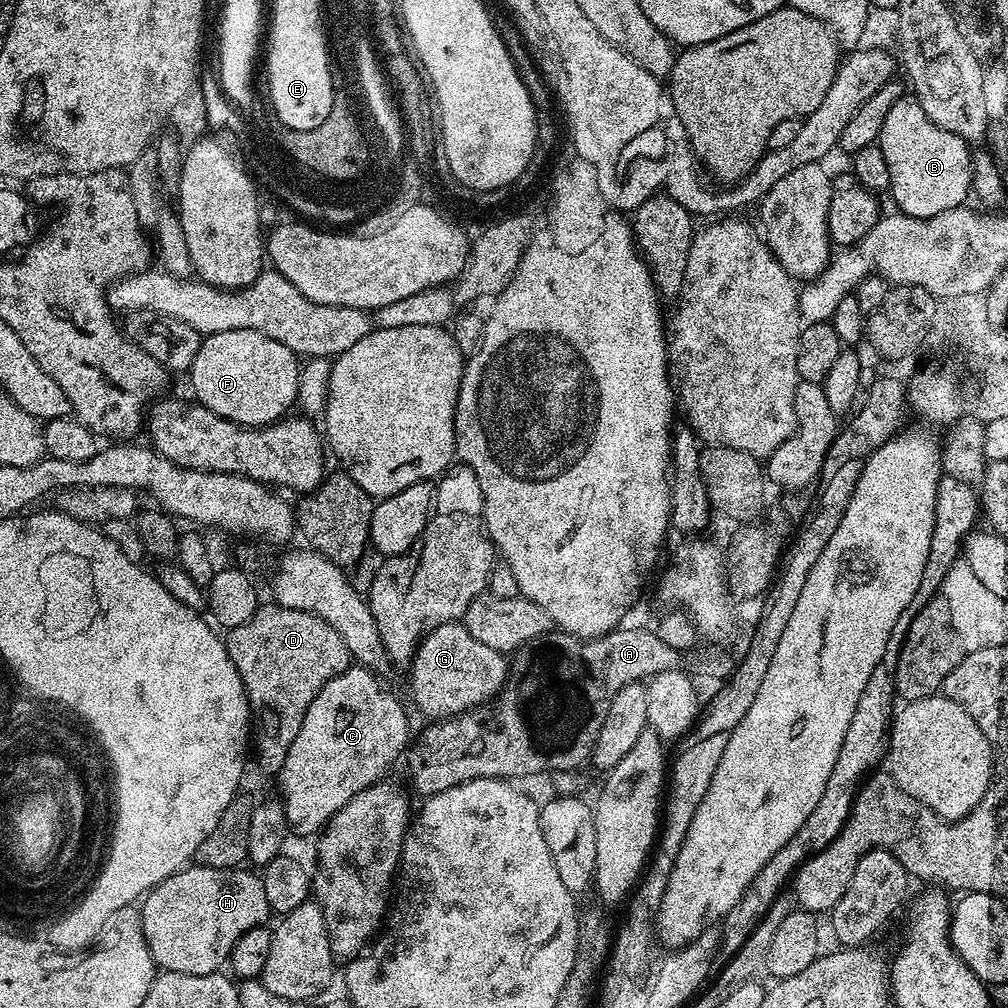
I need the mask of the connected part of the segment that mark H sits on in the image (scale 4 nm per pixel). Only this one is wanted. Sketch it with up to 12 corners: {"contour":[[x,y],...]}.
{"contour":[[185,866],[138,908],[163,971],[215,972],[273,915],[257,873]]}

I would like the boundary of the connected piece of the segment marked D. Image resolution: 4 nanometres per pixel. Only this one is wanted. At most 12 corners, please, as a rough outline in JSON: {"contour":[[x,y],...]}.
{"contour":[[261,603],[227,629],[264,772],[350,666],[320,616]]}

